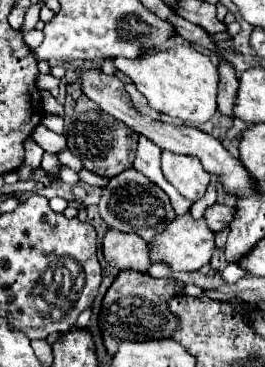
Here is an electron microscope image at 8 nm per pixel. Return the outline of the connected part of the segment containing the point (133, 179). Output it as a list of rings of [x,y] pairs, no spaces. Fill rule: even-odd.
[[[134,168],[124,170],[122,174],[108,180],[108,184],[102,188],[98,208],[100,208],[102,220],[110,228],[120,230],[120,232],[136,232],[146,242],[152,242],[156,234],[160,234],[176,216],[174,208],[170,206],[168,194]]]

